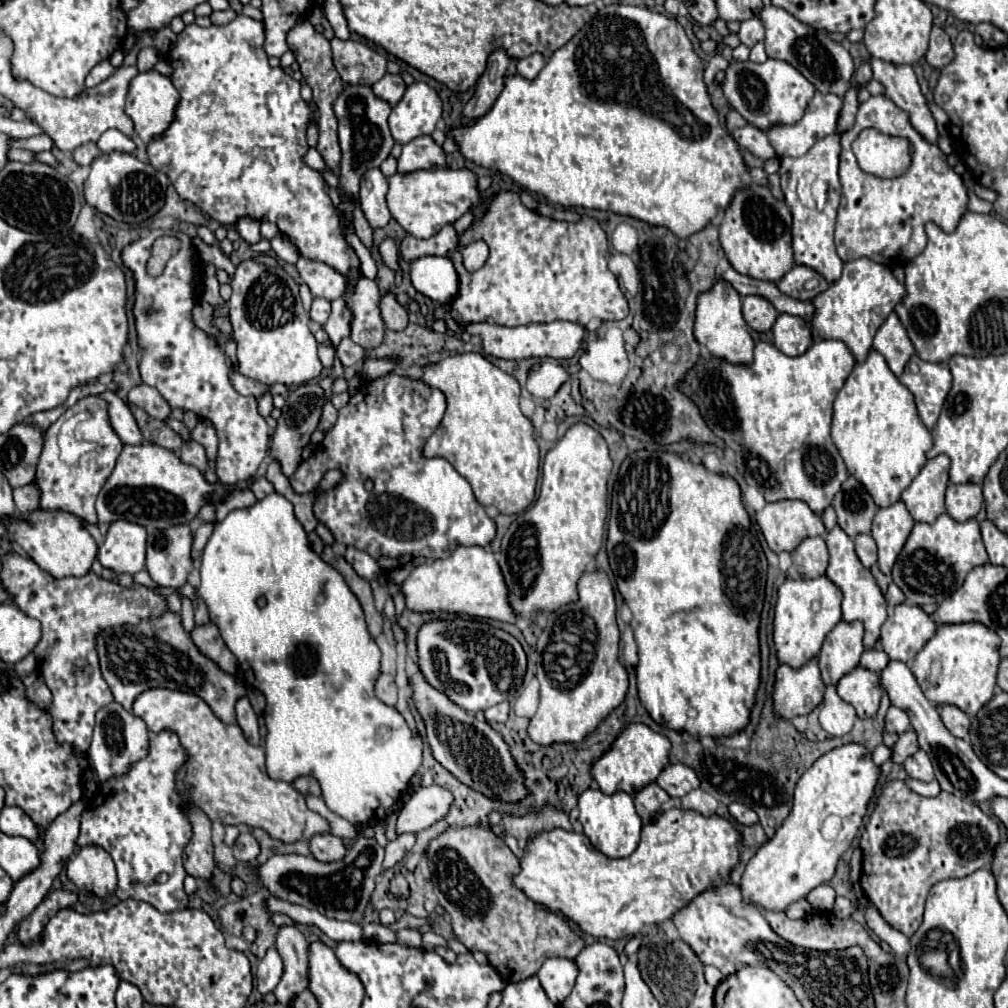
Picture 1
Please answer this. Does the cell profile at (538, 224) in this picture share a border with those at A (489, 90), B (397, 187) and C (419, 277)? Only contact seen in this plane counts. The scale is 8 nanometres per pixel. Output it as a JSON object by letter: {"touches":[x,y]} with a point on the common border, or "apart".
{"A":"apart","B":{"touches":[432,235]},"C":{"touches":[457,280]}}

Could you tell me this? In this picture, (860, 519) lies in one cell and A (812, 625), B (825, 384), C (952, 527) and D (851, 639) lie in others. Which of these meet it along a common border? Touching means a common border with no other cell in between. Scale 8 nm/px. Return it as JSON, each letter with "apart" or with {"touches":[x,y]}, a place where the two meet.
{"A":"apart","B":{"touches":[839,490]},"C":"apart","D":"apart"}

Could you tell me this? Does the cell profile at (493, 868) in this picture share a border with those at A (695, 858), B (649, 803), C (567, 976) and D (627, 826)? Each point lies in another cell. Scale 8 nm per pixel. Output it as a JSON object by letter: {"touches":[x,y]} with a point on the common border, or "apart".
{"A":{"touches":[537,902]},"B":"apart","C":{"touches":[554,957]},"D":"apart"}

